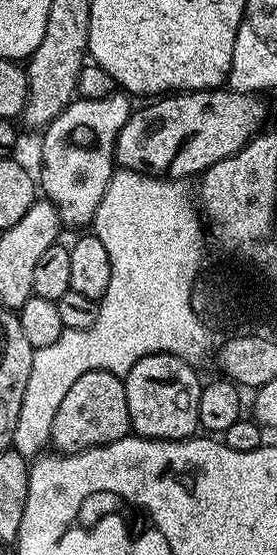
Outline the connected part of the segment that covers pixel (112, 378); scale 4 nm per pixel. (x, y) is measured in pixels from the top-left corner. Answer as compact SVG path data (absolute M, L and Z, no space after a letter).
M103 370L84 372L60 400L56 420L52 420L50 446L57 453L75 454L93 446L103 446L127 437L131 433L128 416L128 396L125 381L119 375Z

